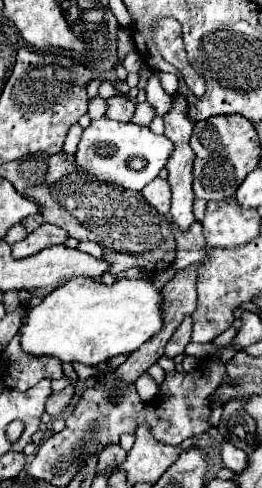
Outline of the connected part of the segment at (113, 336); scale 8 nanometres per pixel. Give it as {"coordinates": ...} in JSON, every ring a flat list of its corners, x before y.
{"coordinates":[[76,277,62,287,54,289,50,295,44,297,44,301,36,307,32,307,24,323,18,331,20,335,20,347,24,353,32,357,56,357,62,363,84,363,84,365,98,365,110,357,132,353,142,343,146,343,154,333,160,331,162,319,160,319,160,291,152,285,152,277,148,279,118,279,112,285,98,283,94,279]]}

